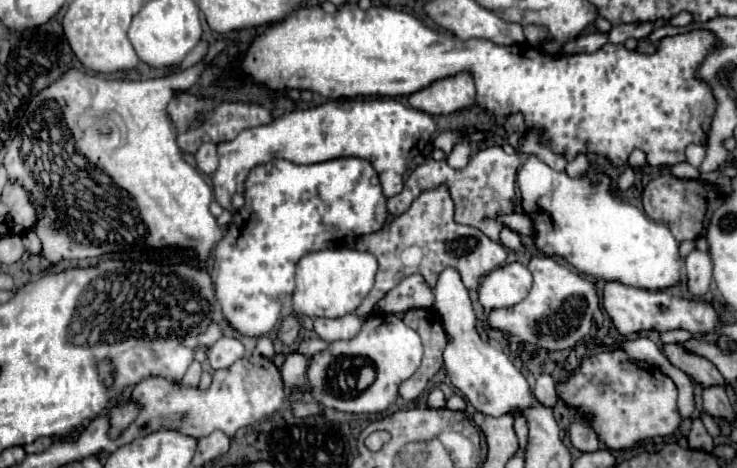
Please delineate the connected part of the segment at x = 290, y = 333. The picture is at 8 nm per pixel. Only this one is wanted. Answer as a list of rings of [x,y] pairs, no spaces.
[[[284,317],[280,333],[278,333],[278,339],[284,345],[294,345],[296,339],[298,339],[298,333],[300,333],[300,323],[294,317]]]

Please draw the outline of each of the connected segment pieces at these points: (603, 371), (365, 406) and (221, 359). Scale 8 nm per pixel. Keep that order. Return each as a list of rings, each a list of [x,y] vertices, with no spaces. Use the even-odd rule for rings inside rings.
[[[612,349],[612,351],[600,351],[582,361],[582,365],[568,375],[566,381],[556,383],[558,397],[572,409],[578,409],[584,415],[592,415],[592,429],[600,437],[600,441],[608,449],[628,449],[636,445],[638,441],[650,439],[650,437],[664,437],[672,435],[680,427],[680,413],[676,407],[678,399],[678,389],[670,377],[666,377],[660,369],[650,367],[644,361],[634,361],[626,355],[624,349]]]
[[[372,313],[362,323],[360,333],[346,341],[332,341],[320,353],[310,359],[308,365],[308,381],[312,389],[314,401],[322,403],[326,409],[336,409],[344,413],[380,413],[386,411],[394,399],[398,397],[398,387],[402,381],[414,375],[422,359],[422,343],[420,335],[404,325],[398,315],[388,313]],[[348,363],[366,363],[364,367],[374,369],[374,381],[360,391],[358,371],[362,365]]]
[[[222,337],[208,349],[208,361],[212,369],[224,369],[242,359],[246,353],[244,345],[236,337]]]

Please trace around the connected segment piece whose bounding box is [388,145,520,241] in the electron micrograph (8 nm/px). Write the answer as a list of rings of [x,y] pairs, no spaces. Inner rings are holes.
[[[500,145],[486,147],[478,151],[470,163],[464,169],[452,169],[448,167],[446,161],[434,161],[426,159],[420,163],[406,179],[402,193],[394,195],[388,199],[388,211],[392,215],[404,213],[410,203],[426,191],[426,187],[440,187],[446,185],[450,191],[450,197],[456,205],[456,217],[454,221],[460,225],[470,225],[480,229],[484,235],[488,235],[492,241],[498,241],[502,225],[496,223],[498,213],[512,213],[514,203],[516,203],[516,171],[520,165],[520,155],[518,153],[506,153]]]

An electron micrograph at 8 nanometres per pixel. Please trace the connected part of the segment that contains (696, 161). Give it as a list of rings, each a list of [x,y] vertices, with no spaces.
[[[690,145],[686,149],[686,161],[694,167],[698,167],[702,163],[704,155],[706,155],[706,145]]]

